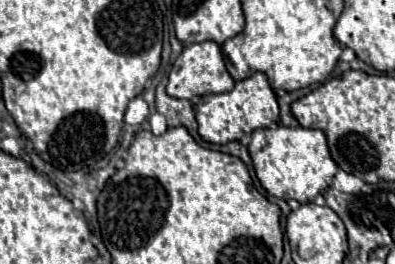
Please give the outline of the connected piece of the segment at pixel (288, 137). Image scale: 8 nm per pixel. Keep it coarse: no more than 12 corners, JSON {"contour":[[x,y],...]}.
{"contour":[[254,130],[248,152],[266,192],[300,204],[338,170],[322,130]]}

